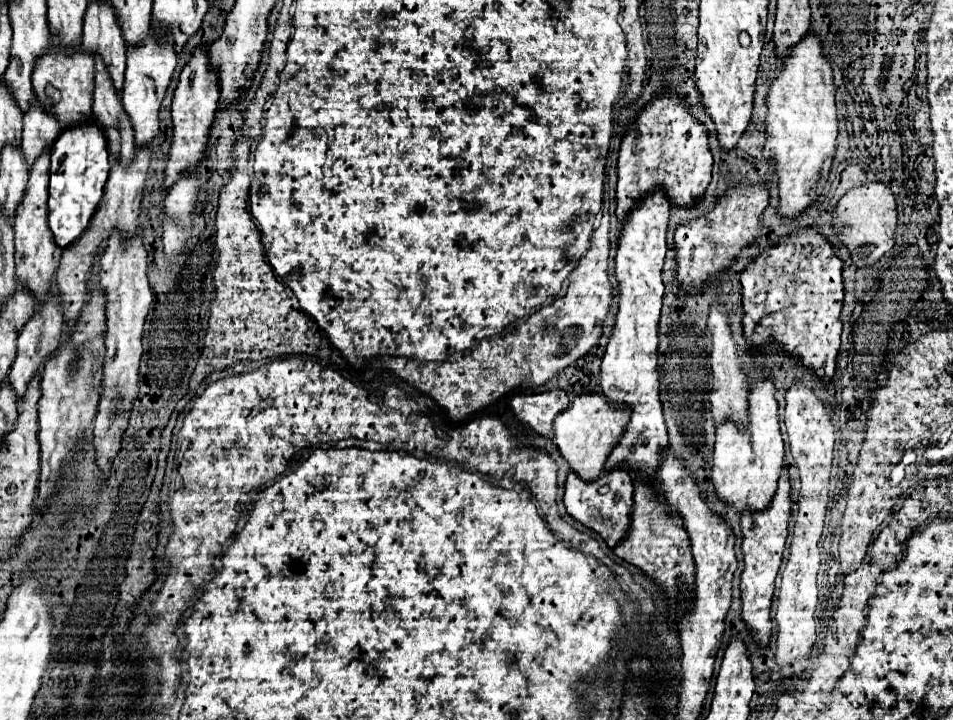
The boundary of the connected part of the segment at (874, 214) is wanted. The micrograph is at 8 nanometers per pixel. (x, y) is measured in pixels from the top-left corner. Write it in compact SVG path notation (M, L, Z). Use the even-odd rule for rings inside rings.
M869 183L869 185L861 185L861 187L847 191L841 197L841 201L837 203L835 215L843 215L849 219L849 223L843 225L843 231L847 231L845 245L849 247L851 257L857 267L877 263L895 245L897 205L895 205L895 197L887 185Z

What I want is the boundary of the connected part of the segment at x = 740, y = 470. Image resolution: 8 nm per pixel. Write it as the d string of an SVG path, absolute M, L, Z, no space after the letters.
M759 377L747 391L747 423L725 419L717 425L717 439L713 449L713 475L715 491L719 499L729 501L737 511L743 509L765 509L773 489L777 489L777 477L785 457L783 439L779 431L779 405L775 399L773 377Z

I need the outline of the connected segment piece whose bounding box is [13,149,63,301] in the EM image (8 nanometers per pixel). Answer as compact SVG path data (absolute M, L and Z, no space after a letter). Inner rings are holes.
M45 149L33 163L29 171L29 183L25 195L17 207L13 229L15 229L15 261L17 261L17 277L21 283L29 285L29 291L41 301L45 297L45 289L49 289L53 281L53 273L59 267L59 259L63 249L53 243L51 229L47 225L47 195L49 195L49 149Z

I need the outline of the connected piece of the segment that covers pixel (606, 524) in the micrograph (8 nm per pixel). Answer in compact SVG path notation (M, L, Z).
M621 463L611 471L603 471L601 477L595 481L583 481L575 471L569 471L565 481L563 503L573 519L599 533L609 547L615 547L617 541L621 541L621 537L627 533L629 513L633 505L633 479L627 465Z

